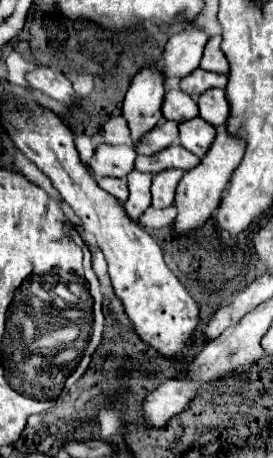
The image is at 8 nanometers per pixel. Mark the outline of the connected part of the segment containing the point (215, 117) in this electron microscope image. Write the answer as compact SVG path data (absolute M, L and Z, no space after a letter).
M212 88L212 90L204 92L204 94L200 94L198 106L200 106L200 116L202 116L206 122L210 122L212 126L222 126L222 124L226 124L228 114L230 114L230 108L228 108L224 90Z

